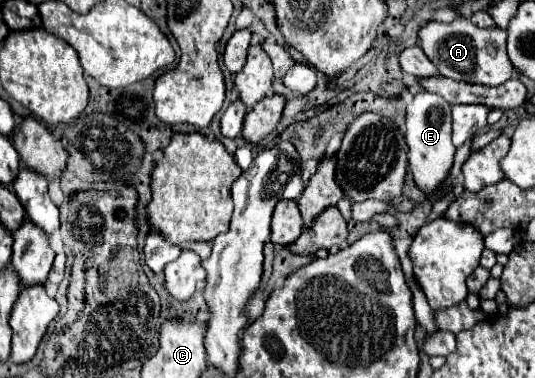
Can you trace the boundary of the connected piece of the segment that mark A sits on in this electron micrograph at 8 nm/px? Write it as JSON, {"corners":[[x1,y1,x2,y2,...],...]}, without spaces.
{"corners":[[457,17,451,23,429,21,419,31,419,47,435,63,437,71,443,77,477,83,477,85,501,85,513,77,515,67,507,57,507,33,499,27,479,29,469,19]]}

